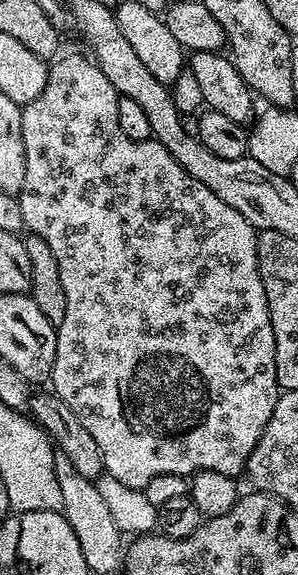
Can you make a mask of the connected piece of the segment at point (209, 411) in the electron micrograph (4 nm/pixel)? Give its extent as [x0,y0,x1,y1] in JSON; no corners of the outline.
[17,54,280,489]

